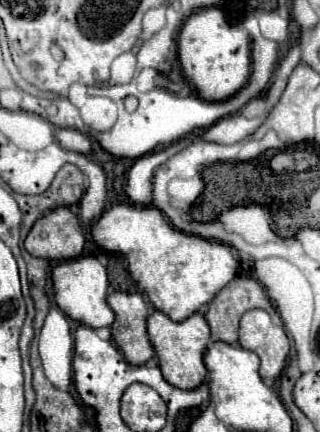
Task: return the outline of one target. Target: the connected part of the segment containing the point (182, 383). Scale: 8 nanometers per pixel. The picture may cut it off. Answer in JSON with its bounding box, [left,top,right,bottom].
[147,311,211,389]

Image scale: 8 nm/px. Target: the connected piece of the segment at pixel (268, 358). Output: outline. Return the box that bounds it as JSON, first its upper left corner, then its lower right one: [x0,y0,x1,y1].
[239,309,289,379]

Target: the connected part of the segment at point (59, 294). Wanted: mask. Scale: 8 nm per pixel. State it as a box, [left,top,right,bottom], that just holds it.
[51,257,115,329]

